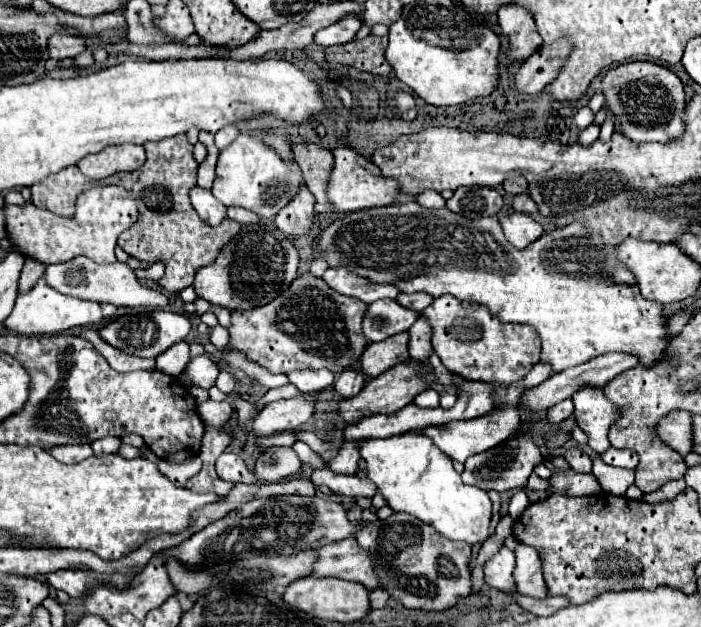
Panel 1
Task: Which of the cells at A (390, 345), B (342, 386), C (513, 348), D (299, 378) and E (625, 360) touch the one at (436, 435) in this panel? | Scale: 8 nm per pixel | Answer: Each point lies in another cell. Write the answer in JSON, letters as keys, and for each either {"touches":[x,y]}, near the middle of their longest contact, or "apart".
{"A":"apart","B":"apart","C":{"touches":[516,380]},"D":"apart","E":{"touches":[532,388]}}

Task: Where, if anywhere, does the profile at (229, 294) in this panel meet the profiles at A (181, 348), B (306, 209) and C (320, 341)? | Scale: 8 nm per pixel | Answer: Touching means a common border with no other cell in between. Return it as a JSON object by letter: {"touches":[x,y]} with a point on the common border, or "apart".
{"A":"apart","B":{"touches":[280,230]},"C":{"touches":[268,302]}}

